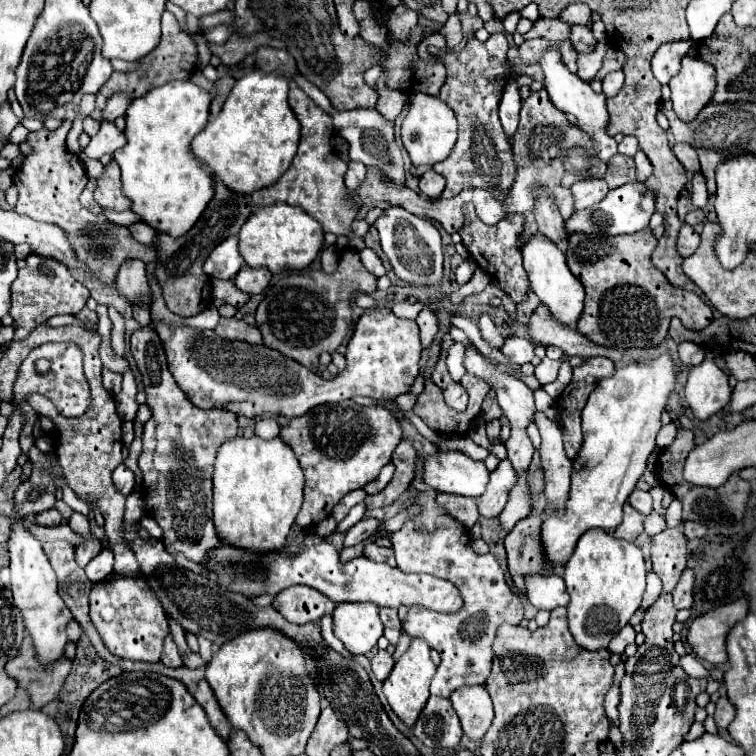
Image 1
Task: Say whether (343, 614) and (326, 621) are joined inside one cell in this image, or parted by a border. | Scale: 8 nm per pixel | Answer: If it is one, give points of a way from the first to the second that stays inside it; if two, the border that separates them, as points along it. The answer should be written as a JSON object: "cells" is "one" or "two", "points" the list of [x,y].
{"cells":"two","points":[[333,614],[334,635],[336,635],[336,637],[338,637],[338,639],[340,639],[342,643],[344,643],[344,647],[348,649],[352,657]]}

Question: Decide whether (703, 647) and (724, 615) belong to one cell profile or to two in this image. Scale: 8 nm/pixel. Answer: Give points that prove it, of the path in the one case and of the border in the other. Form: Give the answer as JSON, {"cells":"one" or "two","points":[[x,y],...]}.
{"cells":"one","points":[[707,631]]}

